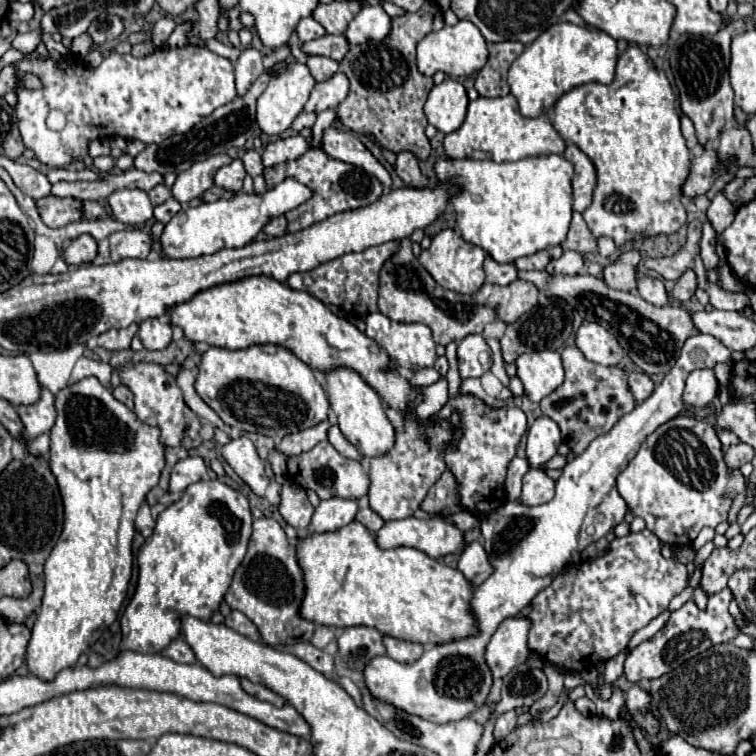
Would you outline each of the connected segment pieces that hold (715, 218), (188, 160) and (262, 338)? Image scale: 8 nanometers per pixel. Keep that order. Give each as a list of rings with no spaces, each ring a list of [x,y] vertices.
[[[719,190],[717,196],[713,198],[709,210],[707,210],[707,218],[709,218],[709,222],[713,224],[713,228],[717,230],[717,234],[721,234],[721,232],[733,222],[735,210],[737,210],[737,208],[735,208],[735,206],[723,196],[723,192]]]
[[[263,72],[255,84],[249,88],[249,92],[241,98],[235,98],[231,104],[225,104],[221,108],[217,108],[209,120],[199,122],[193,130],[189,130],[187,134],[181,136],[181,142],[177,142],[177,138],[169,138],[163,144],[149,144],[139,156],[135,156],[135,168],[143,170],[143,172],[159,172],[159,174],[179,174],[179,170],[187,170],[189,166],[193,166],[195,162],[207,160],[215,154],[227,154],[233,148],[243,148],[245,142],[249,138],[255,136],[257,130],[257,122],[255,122],[255,102],[259,98],[259,94],[265,90],[267,82],[269,82],[271,74]]]
[[[251,276],[203,290],[189,302],[171,308],[169,316],[175,326],[183,328],[191,342],[205,342],[227,350],[241,350],[253,344],[277,344],[291,350],[309,368],[319,372],[351,368],[379,394],[387,406],[403,410],[407,418],[417,420],[419,426],[423,424],[423,420],[415,414],[415,408],[409,410],[407,406],[409,402],[419,404],[423,400],[421,388],[413,386],[397,372],[391,356],[387,356],[375,340],[367,338],[345,318],[335,316],[323,302],[307,292],[291,290],[289,286],[265,276]]]

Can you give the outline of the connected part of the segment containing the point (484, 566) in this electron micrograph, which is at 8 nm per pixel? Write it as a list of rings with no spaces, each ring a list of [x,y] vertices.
[[[475,540],[475,542],[465,546],[465,550],[463,550],[461,558],[459,558],[459,566],[457,568],[475,586],[485,582],[493,574],[493,566],[491,566],[491,562],[487,558],[487,552],[485,552],[485,548],[483,548],[483,544],[479,540]]]

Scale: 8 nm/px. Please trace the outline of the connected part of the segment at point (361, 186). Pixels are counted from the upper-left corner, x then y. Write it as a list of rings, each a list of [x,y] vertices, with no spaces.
[[[309,148],[297,160],[269,166],[263,170],[263,176],[265,176],[265,184],[269,190],[271,190],[271,186],[277,186],[283,178],[295,178],[297,182],[303,182],[313,192],[313,196],[307,202],[303,202],[303,206],[297,206],[295,210],[289,210],[285,214],[287,232],[303,230],[303,228],[307,228],[315,222],[321,222],[321,220],[337,214],[337,212],[369,206],[383,194],[381,182],[375,176],[367,174],[365,170],[359,170],[357,166],[339,162],[335,158],[327,158],[327,154],[323,154],[323,150],[319,150],[319,148]]]

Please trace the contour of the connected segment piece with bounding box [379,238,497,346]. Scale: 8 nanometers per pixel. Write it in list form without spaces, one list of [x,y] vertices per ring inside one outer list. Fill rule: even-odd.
[[[409,238],[401,240],[399,252],[383,264],[379,278],[379,310],[393,322],[427,324],[433,330],[433,340],[437,344],[447,346],[449,342],[459,342],[469,334],[481,334],[485,324],[497,320],[495,310],[489,306],[479,306],[473,296],[463,296],[439,286],[413,256]]]

